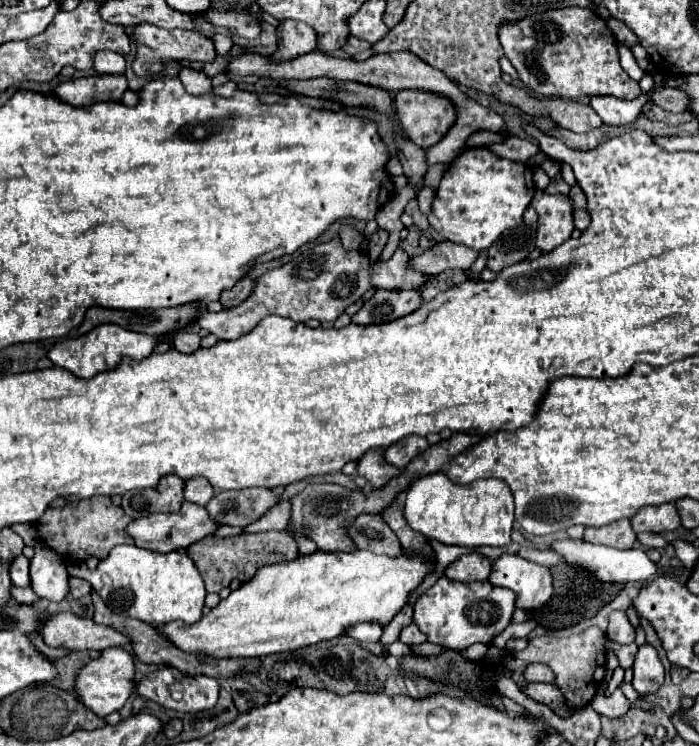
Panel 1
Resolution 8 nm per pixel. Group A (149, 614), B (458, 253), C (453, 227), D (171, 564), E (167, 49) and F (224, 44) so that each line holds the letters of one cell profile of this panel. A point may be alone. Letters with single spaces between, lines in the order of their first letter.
A D
B
C
E
F

